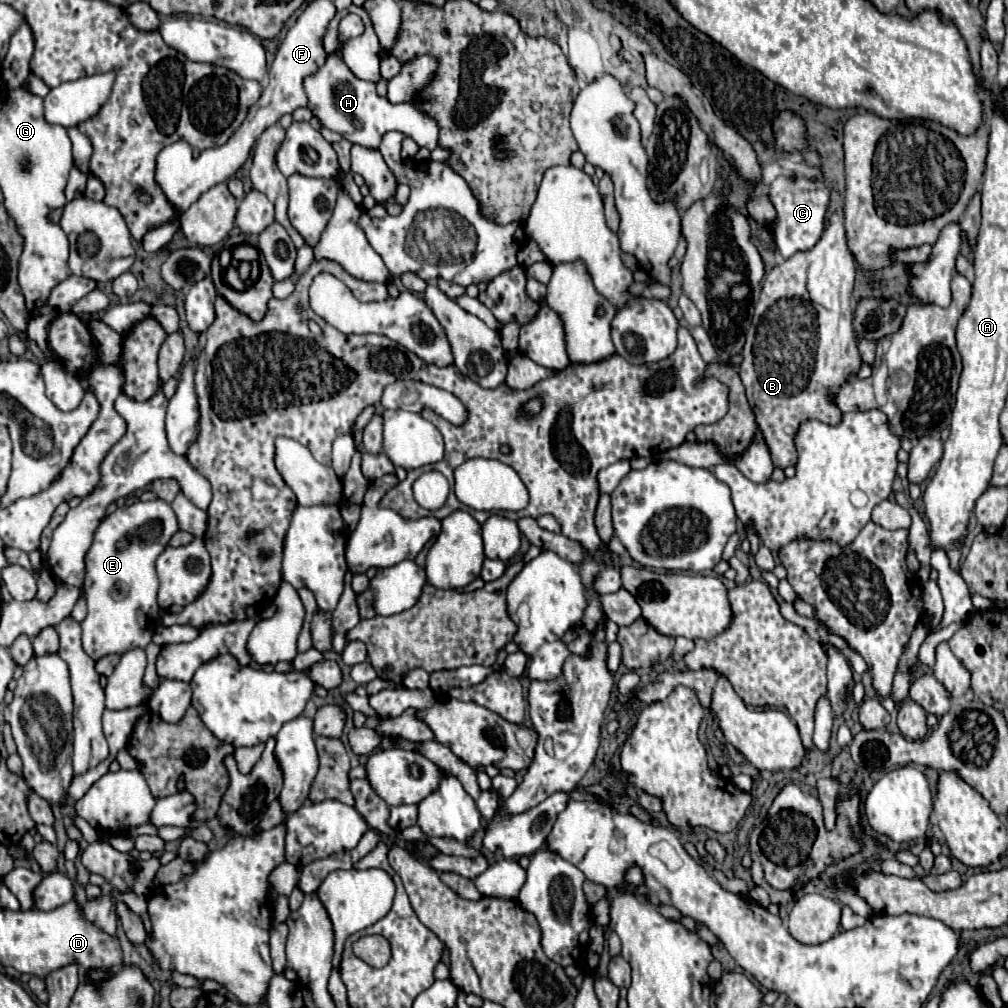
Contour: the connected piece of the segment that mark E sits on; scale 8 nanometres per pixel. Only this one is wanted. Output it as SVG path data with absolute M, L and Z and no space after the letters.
M160 498L122 506L100 522L86 556L86 580L82 586L88 602L88 616L82 622L82 646L92 660L146 648L152 642L152 634L160 622L154 562L176 532L176 514Z

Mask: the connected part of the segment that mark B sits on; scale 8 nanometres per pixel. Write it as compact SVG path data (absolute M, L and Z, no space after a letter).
M834 212L814 248L774 266L764 280L738 372L776 468L796 464L792 438L800 422L810 418L826 424L840 422L842 414L828 404L828 392L840 388L862 364L852 326L854 272L844 212Z

